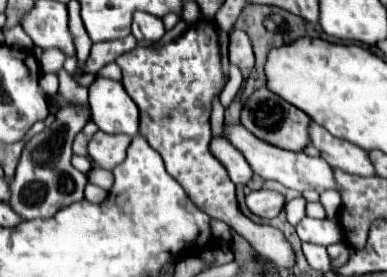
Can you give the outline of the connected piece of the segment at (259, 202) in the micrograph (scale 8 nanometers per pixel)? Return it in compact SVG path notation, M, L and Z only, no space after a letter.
M255 190L245 200L249 210L263 220L275 218L285 208L285 196L275 190Z

